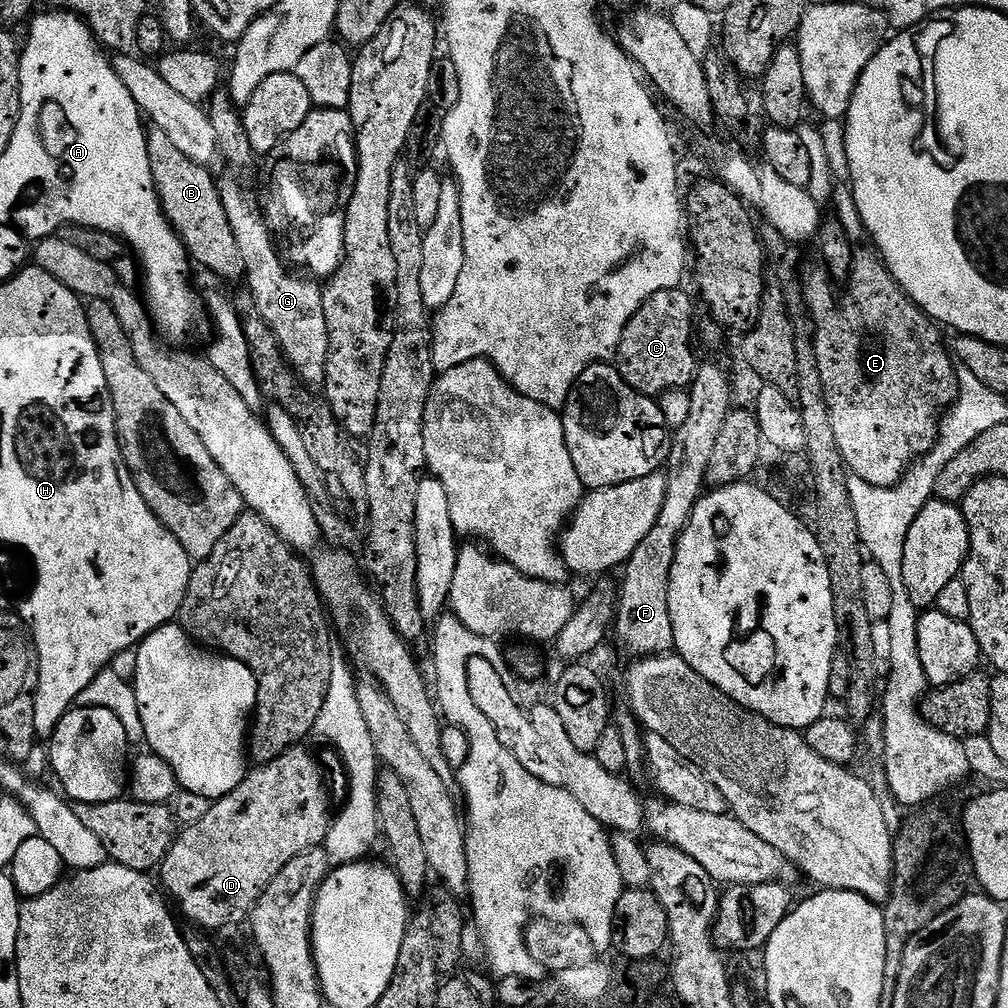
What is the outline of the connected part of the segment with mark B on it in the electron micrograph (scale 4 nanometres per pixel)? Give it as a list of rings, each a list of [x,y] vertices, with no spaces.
[[[149,127],[146,135],[156,193],[160,195],[164,214],[187,248],[189,257],[224,280],[239,281],[244,266],[240,263],[238,242],[230,230],[230,218],[226,218],[226,206],[222,206],[218,180],[208,173],[211,171],[205,165],[186,158],[186,154],[182,154],[182,150],[174,146],[174,141],[162,134],[162,130]]]

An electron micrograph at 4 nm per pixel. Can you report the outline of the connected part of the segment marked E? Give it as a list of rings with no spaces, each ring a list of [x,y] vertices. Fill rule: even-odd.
[[[857,251],[855,253],[852,270],[846,281],[846,287],[848,289],[845,290],[844,297],[841,300],[836,297],[836,292],[832,289],[834,284],[827,271],[819,271],[809,274],[808,284],[806,280],[802,291],[807,311],[810,313],[810,316],[812,312],[812,320],[816,323],[816,336],[814,335],[814,339],[812,340],[812,348],[816,352],[816,366],[822,380],[822,390],[824,391],[826,406],[830,412],[830,427],[834,430],[834,439],[838,442],[838,450],[842,452],[842,458],[849,473],[862,478],[862,482],[870,482],[870,486],[889,488],[897,484],[907,474],[909,468],[936,444],[936,437],[940,435],[942,413],[951,408],[952,403],[956,400],[957,365],[954,363],[949,349],[945,347],[943,338],[940,337],[941,329],[900,289],[898,282],[888,273],[887,266],[884,265],[884,261],[880,259],[875,251]]]

